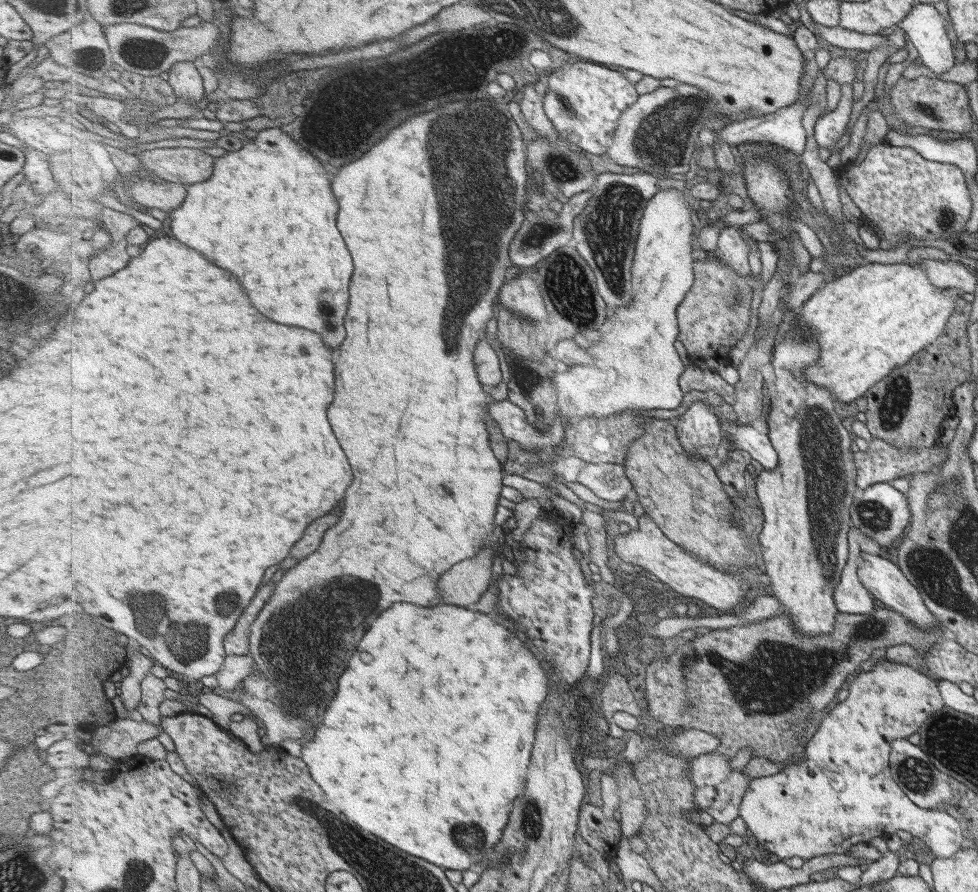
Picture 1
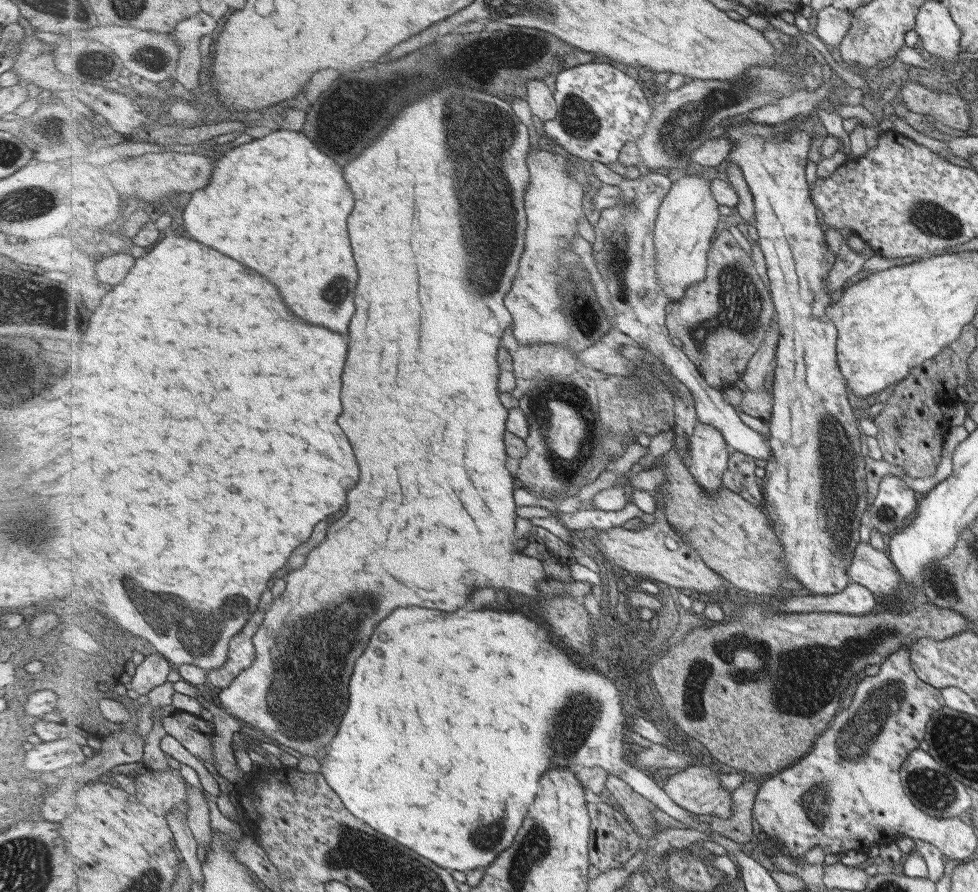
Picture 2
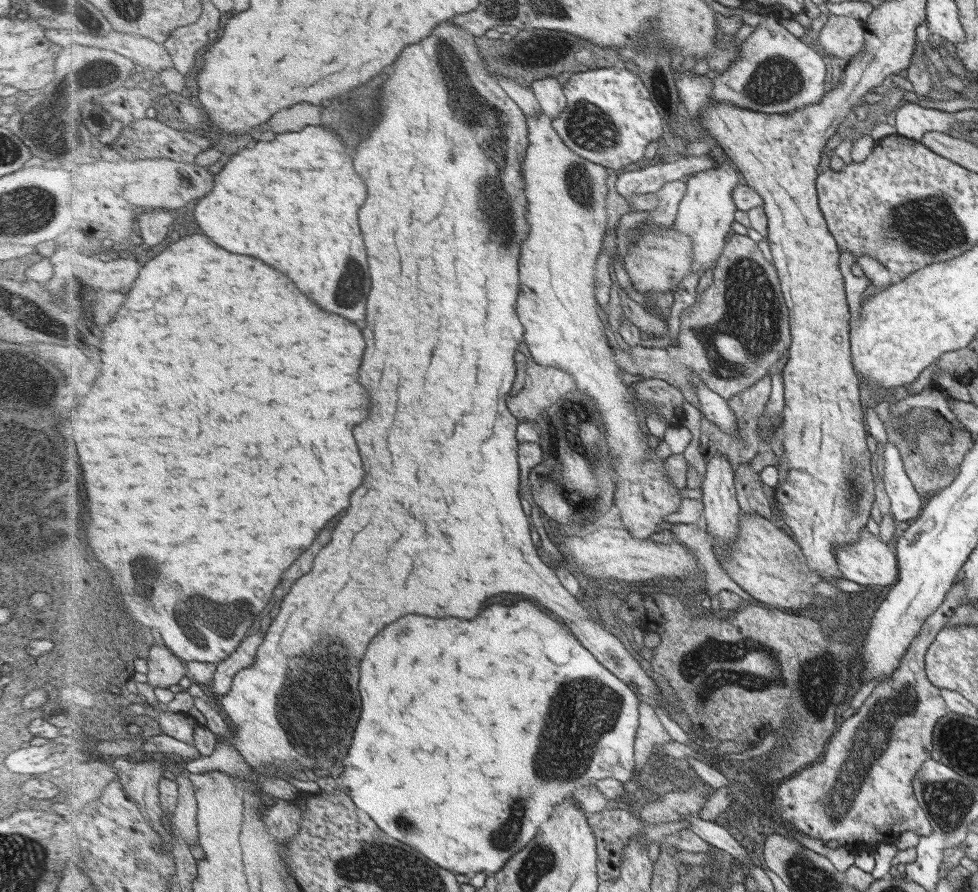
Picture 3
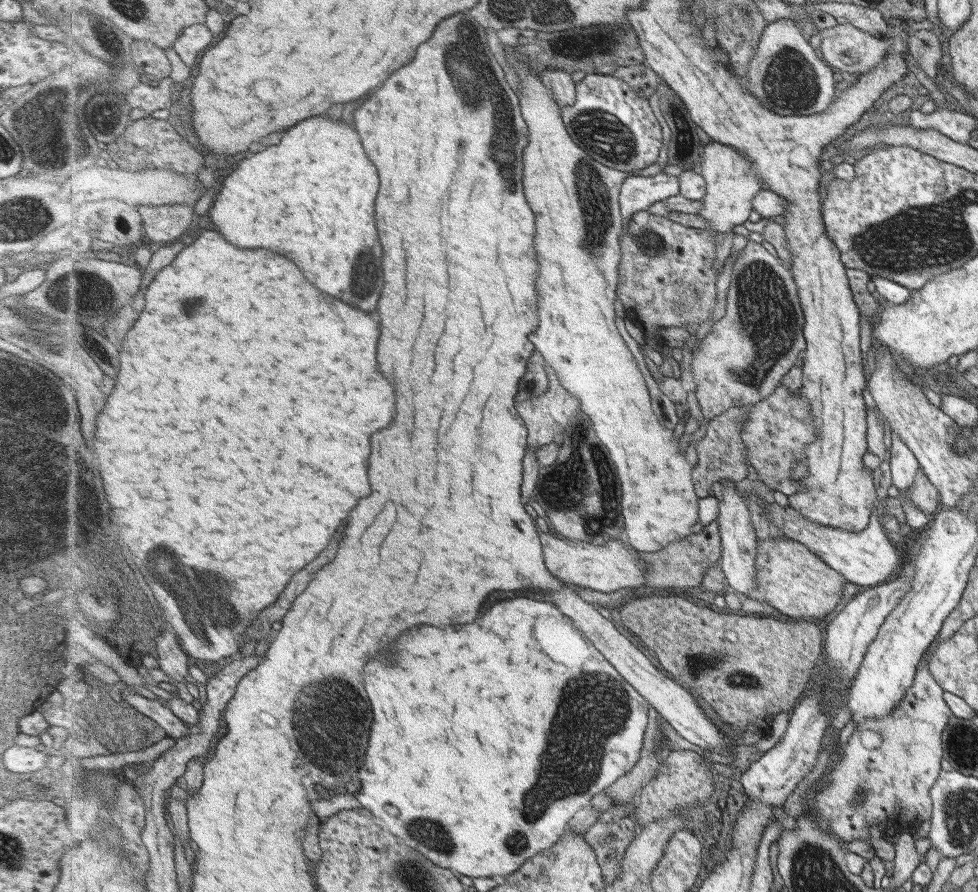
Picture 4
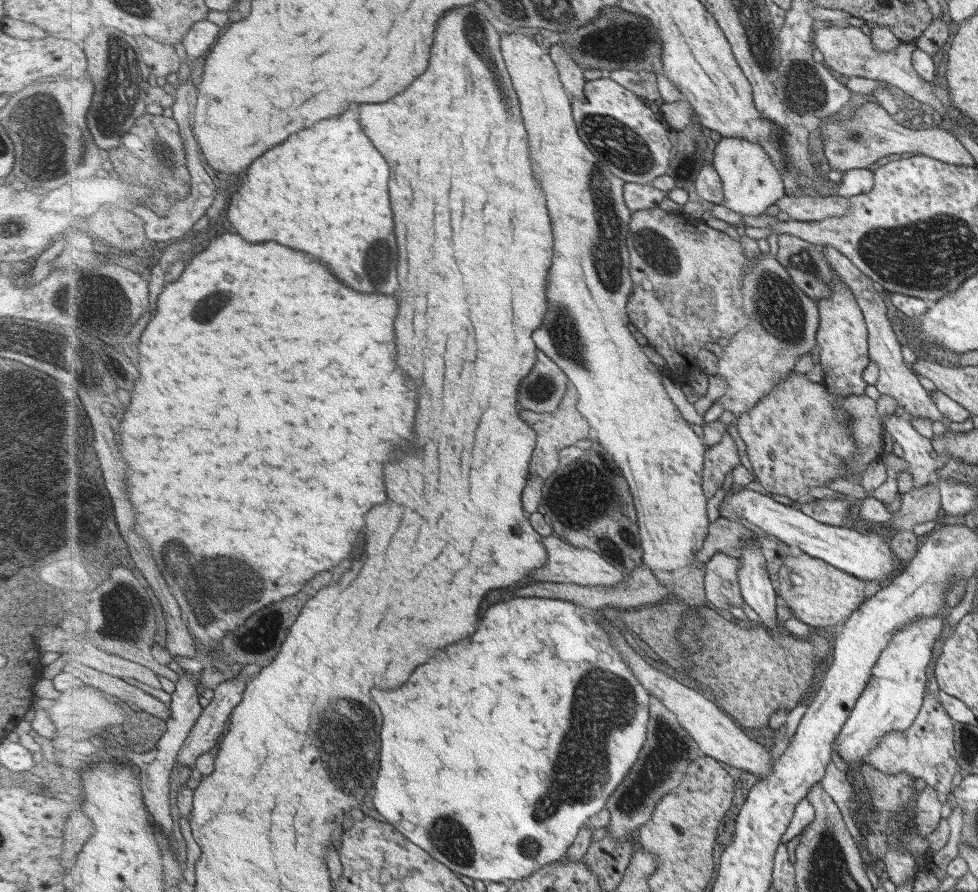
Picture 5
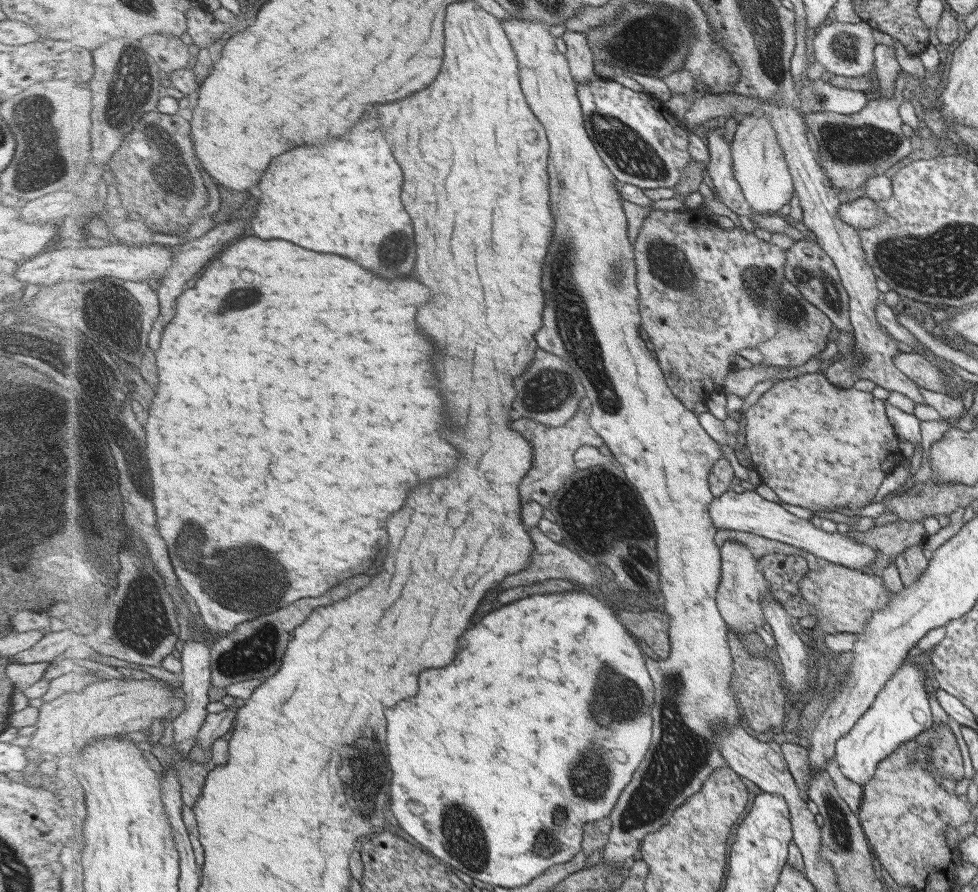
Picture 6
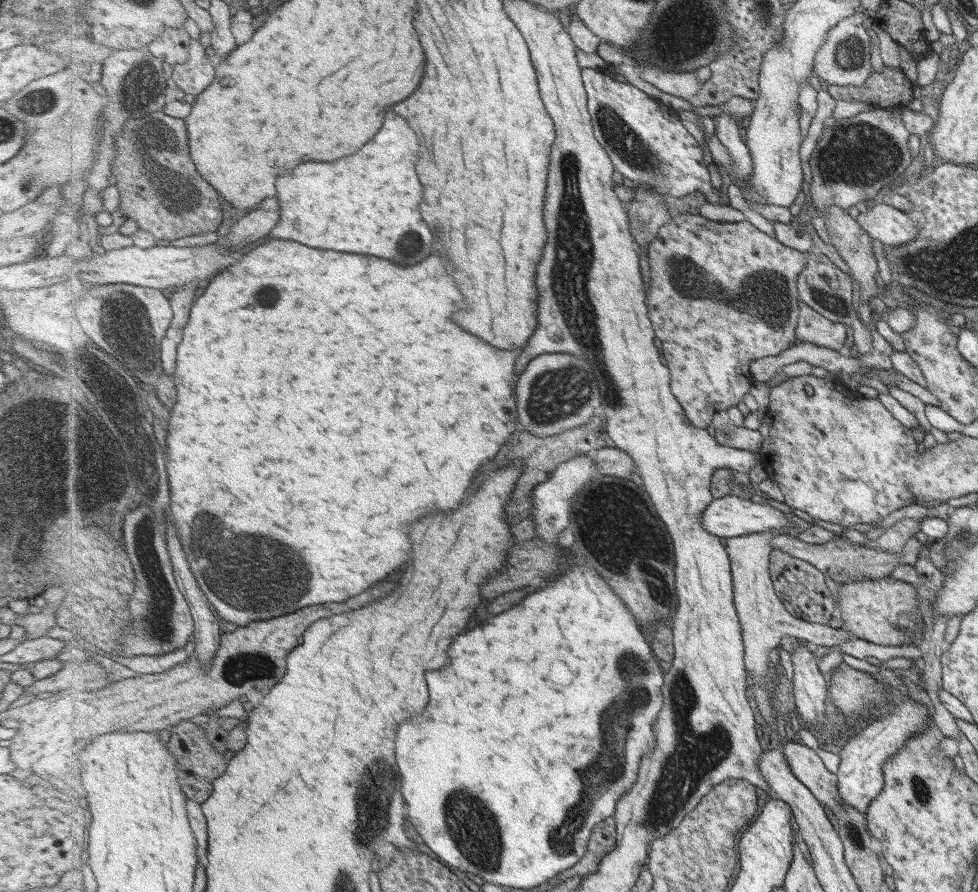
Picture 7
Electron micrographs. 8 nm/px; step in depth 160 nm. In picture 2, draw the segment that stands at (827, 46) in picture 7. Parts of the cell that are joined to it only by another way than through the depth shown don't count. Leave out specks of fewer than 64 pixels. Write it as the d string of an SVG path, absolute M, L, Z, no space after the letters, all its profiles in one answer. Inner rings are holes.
M830 5L817 11L816 17L814 31L819 40L829 46L839 47L850 27L849 12Z

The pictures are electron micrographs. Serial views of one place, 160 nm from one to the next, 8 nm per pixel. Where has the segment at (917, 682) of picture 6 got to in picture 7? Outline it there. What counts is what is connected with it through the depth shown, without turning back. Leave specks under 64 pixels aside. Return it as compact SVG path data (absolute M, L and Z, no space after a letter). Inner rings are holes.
M907 698L907 701L897 703L891 713L883 715L879 720L873 720L854 736L849 736L850 739L838 753L840 763L836 772L836 787L843 802L849 802L851 808L864 816L869 804L883 789L883 761L902 749L911 736L923 732L932 719L927 707Z

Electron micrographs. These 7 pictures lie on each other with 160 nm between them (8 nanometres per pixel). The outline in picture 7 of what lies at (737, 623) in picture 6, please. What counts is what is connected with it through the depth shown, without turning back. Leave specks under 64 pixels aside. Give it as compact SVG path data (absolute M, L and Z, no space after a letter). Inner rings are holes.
M788 529L776 531L768 530L760 533L749 533L739 535L737 538L730 538L726 543L726 549L731 557L731 578L733 589L733 604L739 619L741 627L741 640L743 641L743 662L745 670L751 672L751 687L753 688L753 698L757 703L757 709L761 717L765 720L772 730L775 728L775 716L773 709L769 704L769 695L771 691L764 690L769 664L769 651L779 646L781 638L792 636L793 638L802 639L809 642L812 646L835 646L846 640L853 640L856 636L843 628L832 628L829 625L807 622L804 619L795 618L784 607L780 598L773 593L767 564L769 564L769 552L772 550L771 539L780 533L787 533Z

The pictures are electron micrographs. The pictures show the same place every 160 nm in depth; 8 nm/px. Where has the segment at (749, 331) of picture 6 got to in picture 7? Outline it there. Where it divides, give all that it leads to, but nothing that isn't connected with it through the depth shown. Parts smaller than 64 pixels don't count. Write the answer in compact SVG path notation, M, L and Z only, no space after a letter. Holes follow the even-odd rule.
M677 213L671 223L661 227L658 237L649 246L647 260L651 270L651 281L649 282L648 297L651 305L651 318L654 318L656 333L659 334L660 341L665 342L663 345L664 357L668 360L668 365L672 372L672 390L678 401L682 403L686 410L687 418L699 428L709 428L713 424L713 417L719 411L725 411L731 406L737 406L743 396L749 392L749 371L751 370L751 360L763 358L765 356L777 356L777 354L787 350L794 344L795 323L797 323L797 275L805 266L805 254L792 250L791 247L780 243L778 239L771 238L763 232L759 232L755 226L747 221L721 223L709 218L691 213ZM733 280L743 280L739 286L735 286L735 302L731 304L733 298Z

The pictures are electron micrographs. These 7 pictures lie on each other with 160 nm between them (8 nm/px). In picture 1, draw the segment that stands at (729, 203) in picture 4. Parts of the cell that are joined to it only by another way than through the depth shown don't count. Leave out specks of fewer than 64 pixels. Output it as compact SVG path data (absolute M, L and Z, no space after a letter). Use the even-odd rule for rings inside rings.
M675 188L664 189L649 201L641 219L633 263L634 300L616 310L608 308L605 328L609 330L601 333L599 341L587 348L593 358L592 365L557 367L553 381L558 387L560 414L546 430L529 424L523 408L513 402L502 400L491 405L491 417L501 425L509 441L517 441L530 451L550 450L564 442L564 426L571 420L607 417L623 410L677 410L683 404L679 378L687 366L681 362L675 342L680 334L679 305L686 300L686 294L696 281L693 219L697 217L696 210L700 210L697 201Z

